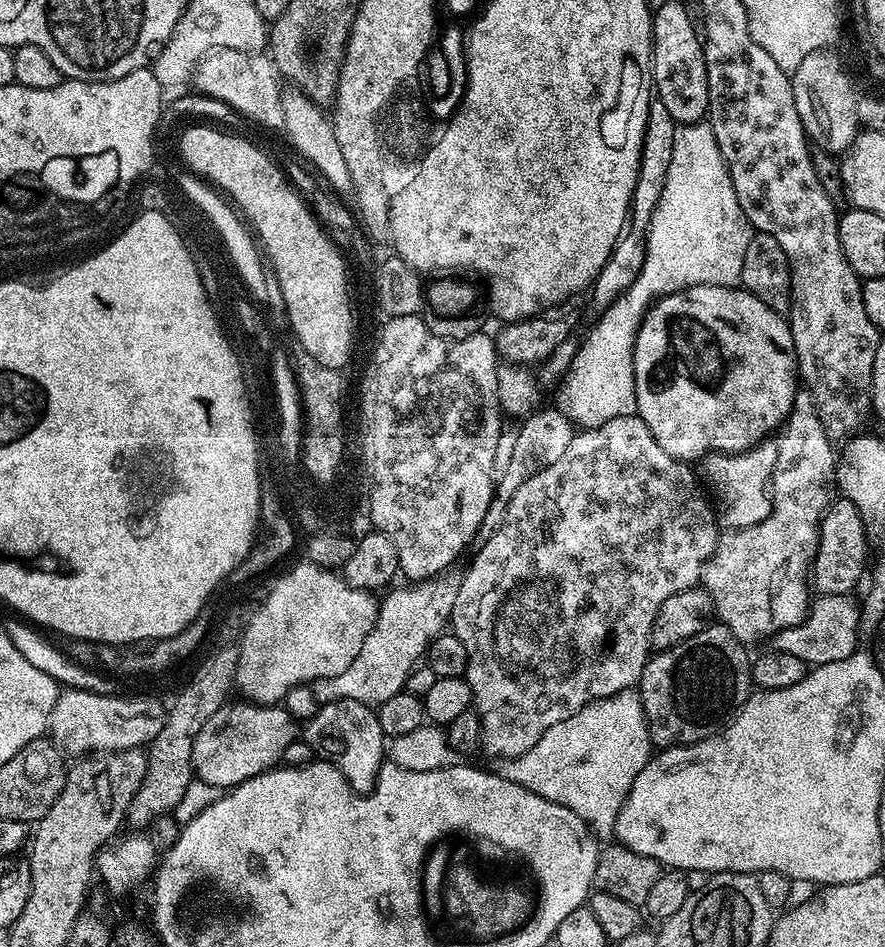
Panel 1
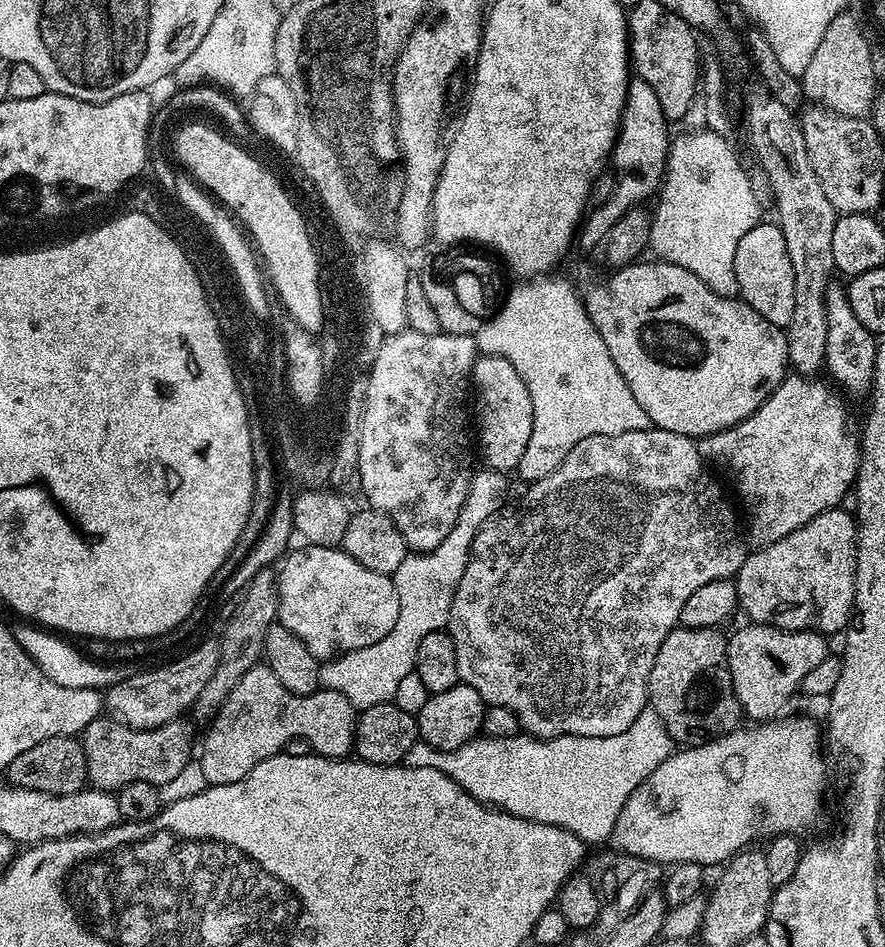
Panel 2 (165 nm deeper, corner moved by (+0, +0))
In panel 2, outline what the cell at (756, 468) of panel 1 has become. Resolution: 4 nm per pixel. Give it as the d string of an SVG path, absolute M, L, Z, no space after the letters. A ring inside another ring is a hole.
M785 375L754 414L726 430L696 440L700 457L713 469L721 468L736 483L740 500L752 515L748 520L747 535L750 540L752 535L756 543L753 545L773 544L778 538L786 538L786 534L806 526L810 518L822 514L827 508L837 507L843 501L840 499L853 491L860 465L860 444L852 441L844 429L848 420L845 397L831 383L823 384L822 381L820 378Z

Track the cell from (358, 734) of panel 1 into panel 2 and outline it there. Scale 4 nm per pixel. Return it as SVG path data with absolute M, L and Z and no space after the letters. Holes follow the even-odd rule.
M267 666L251 668L234 686L224 703L220 705L215 716L207 725L208 733L204 736L204 745L199 745L198 761L205 774L205 782L208 786L214 784L233 784L242 779L258 762L266 758L279 755L286 744L294 738L306 738L306 742L312 744L313 753L329 758L344 758L353 751L356 743L356 718L358 712L352 703L342 694L334 690L319 690L312 694L299 696L286 690L275 677L274 672Z

